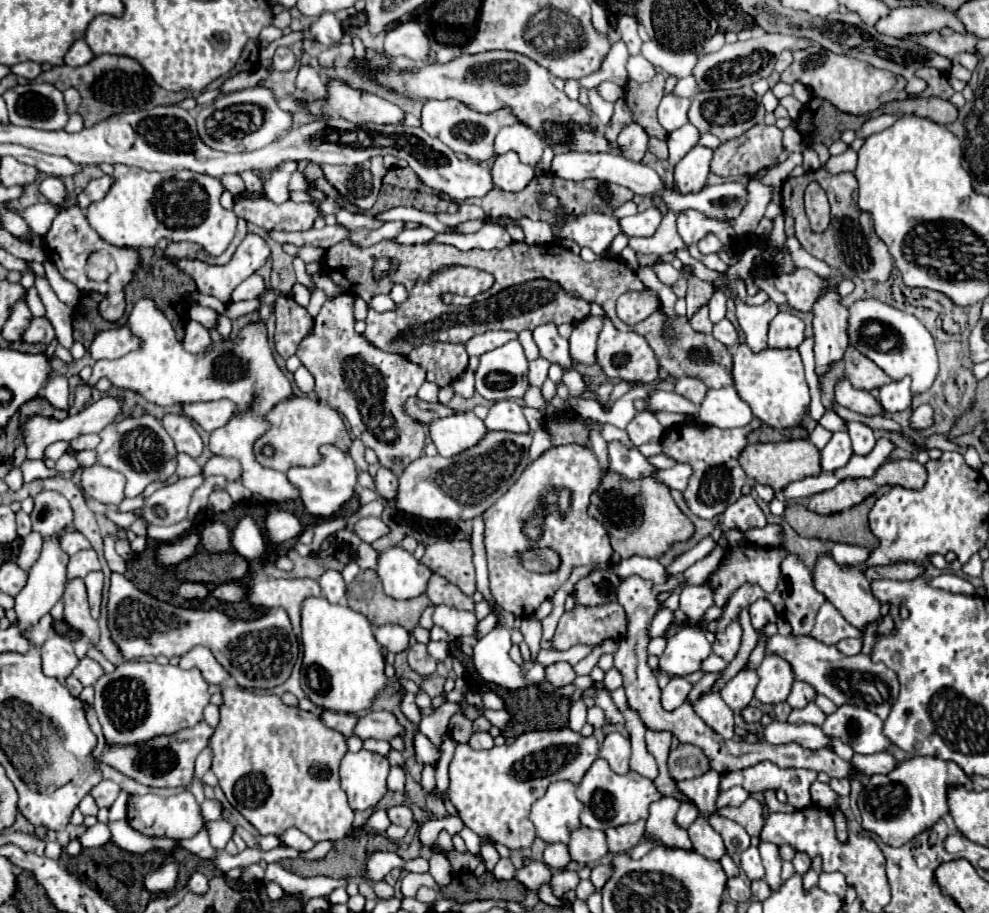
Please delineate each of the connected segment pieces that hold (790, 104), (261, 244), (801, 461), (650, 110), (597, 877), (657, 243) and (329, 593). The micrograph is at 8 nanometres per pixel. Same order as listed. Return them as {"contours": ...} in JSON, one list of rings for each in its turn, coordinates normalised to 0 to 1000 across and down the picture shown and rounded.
{"contours":[[[[795,105],[795,107],[791,107],[791,110],[789,110],[789,114],[797,120],[797,125],[799,125],[799,129],[801,129],[801,131],[805,131],[805,129],[809,127],[811,114],[809,114],[803,105]]],[[[251,256],[251,258],[243,265],[243,269],[239,272],[239,276],[237,276],[237,280],[233,283],[233,287],[226,289],[226,291],[214,291],[214,289],[208,289],[208,287],[204,287],[204,285],[200,285],[200,283],[176,283],[176,289],[178,289],[184,298],[188,298],[190,302],[194,302],[194,307],[198,309],[198,315],[200,315],[202,320],[214,322],[214,324],[218,324],[218,326],[231,331],[231,322],[237,318],[237,313],[241,313],[245,307],[249,307],[251,302],[255,302],[255,300],[269,287],[271,280],[273,280],[273,272],[271,272],[271,267],[267,265],[267,261],[261,258],[261,256]]],[[[793,482],[783,486],[756,486],[748,497],[748,510],[756,519],[756,524],[762,524],[766,530],[779,532],[783,539],[791,537],[793,532],[815,524],[825,521],[831,517],[829,513],[829,493],[819,482]]],[[[663,81],[659,90],[645,92],[645,90],[635,90],[633,92],[633,112],[637,120],[641,120],[641,131],[657,147],[667,153],[673,153],[675,145],[665,136],[663,129],[663,116],[671,103],[671,83]]],[[[607,946],[607,949],[599,951],[597,964],[599,964],[599,968],[601,968],[603,973],[611,973],[611,968],[617,964],[619,955],[621,955],[621,951],[619,951],[617,946]]],[[[677,230],[669,239],[669,245],[667,245],[667,250],[663,252],[661,258],[657,258],[657,261],[637,261],[635,269],[641,276],[647,276],[647,278],[659,276],[659,278],[665,278],[665,280],[679,276],[679,274],[686,274],[686,272],[694,272],[690,261],[684,254],[684,237]]],[[[330,624],[324,633],[322,633],[322,640],[326,644],[326,653],[332,657],[332,659],[338,659],[338,662],[344,662],[348,657],[348,648],[350,648],[350,640],[348,640],[348,633],[344,627],[340,624]]]]}

